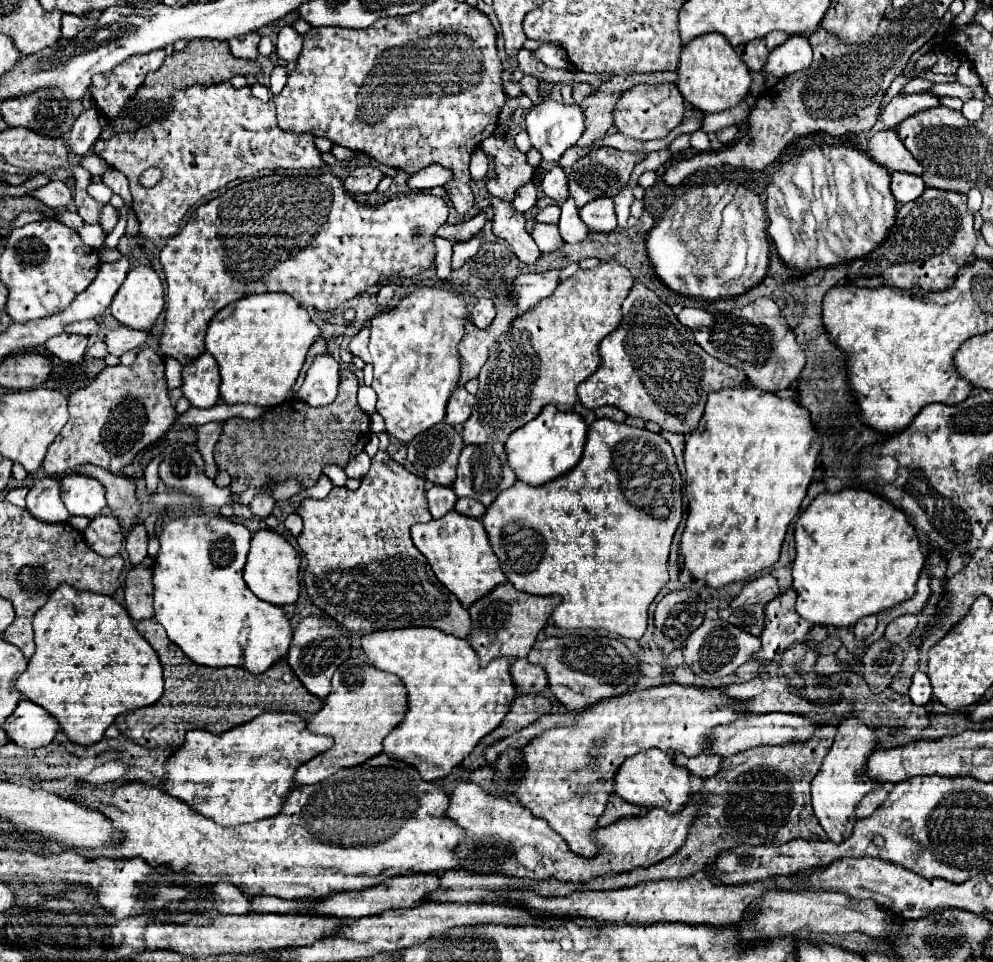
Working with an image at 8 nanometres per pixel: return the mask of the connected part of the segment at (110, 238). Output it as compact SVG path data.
M121 208L118 223L116 224L115 228L106 236L104 244L105 247L117 247L119 239L123 236L123 214L125 214L125 208Z

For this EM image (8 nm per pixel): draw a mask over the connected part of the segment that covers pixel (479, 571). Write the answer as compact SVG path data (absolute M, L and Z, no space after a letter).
M455 510L445 514L439 520L431 520L427 524L415 524L411 528L413 544L427 558L439 582L453 592L459 602L469 608L471 602L477 602L485 594L489 594L495 586L507 582L507 576L499 568L499 562L489 546L489 538L479 520L463 516Z

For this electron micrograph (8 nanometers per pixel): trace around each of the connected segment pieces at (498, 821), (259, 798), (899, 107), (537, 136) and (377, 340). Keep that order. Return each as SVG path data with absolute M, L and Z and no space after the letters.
M461 782L453 790L445 814L465 832L465 840L457 850L461 856L459 870L467 870L471 874L507 874L527 880L589 882L591 878L603 874L623 874L639 866L647 868L675 854L675 850L687 840L687 832L695 820L699 802L701 796L693 794L691 802L677 814L667 814L661 808L653 808L645 816L623 818L611 826L595 830L593 836L599 842L599 854L593 858L573 854L567 842L563 842L563 838L559 838L559 834L555 834L547 822L535 818L525 806L489 794L471 782Z
M267 712L267 714L259 714L259 718L253 718L253 720L247 722L247 724L235 726L235 728L223 732L221 736L215 736L215 734L205 732L205 730L191 730L191 732L187 732L185 744L183 744L179 750L175 750L173 756L167 758L167 762L163 764L163 768L165 768L165 778L167 778L167 780L165 780L165 790L167 790L171 796L183 800L183 802L185 802L187 806L191 806L195 812L203 814L205 818L211 818L213 822L217 822L217 824L221 824L221 826L235 826L235 824L257 822L259 818L271 818L271 816L275 816L275 814L279 812L279 808L283 808L283 802L287 800L287 794L289 794L289 792L293 790L293 786L295 786L295 780L293 780L293 778L295 778L295 770L297 770L303 762L307 762L307 760L311 760L311 758L323 754L323 750L329 750L329 748L331 748L331 738L313 734L311 730L307 730L307 720L305 720L303 716L299 716L299 714L285 714L285 712Z
M933 92L923 94L897 94L883 110L881 110L881 122L887 128L895 128L901 120L921 112L939 106L939 98Z
M545 100L537 106L533 106L527 116L527 132L531 138L533 148L537 148L543 156L543 160L549 162L559 162L559 158L563 156L563 152L571 146L577 144L577 140L581 138L583 130L585 130L585 118L583 118L583 110L579 104L565 104L565 102L555 102L555 100Z
M419 288L411 296L403 298L397 308L377 314L367 324L371 330L369 352L373 356L375 366L375 380L371 386L377 392L377 412L383 416L389 436L403 444L411 442L411 438L429 430L445 418L447 400L451 392L457 388L459 380L457 344L465 334L469 300L471 298L465 288Z

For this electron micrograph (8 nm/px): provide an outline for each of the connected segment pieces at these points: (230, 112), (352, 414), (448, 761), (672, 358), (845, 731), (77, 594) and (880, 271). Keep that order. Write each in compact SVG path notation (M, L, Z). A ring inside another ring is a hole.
M231 82L207 84L207 86L191 86L187 90L177 90L171 96L169 110L165 118L139 128L137 132L115 134L109 140L99 140L95 144L97 156L101 156L109 166L123 172L129 178L129 188L133 194L133 210L139 218L139 236L151 242L159 238L169 238L179 232L179 222L185 212L197 204L209 192L215 192L227 186L235 178L245 178L259 170L277 170L277 168L321 168L325 166L321 160L321 152L313 144L311 134L289 134L277 126L275 104L273 100L261 102L251 94L249 86L233 88ZM147 168L159 168L163 178L153 188L139 186L139 176Z
M341 370L339 396L329 406L313 408L301 400L287 400L269 408L257 420L225 420L221 438L213 452L217 468L227 470L231 476L229 488L241 494L247 488L265 486L269 480L285 482L289 478L311 488L319 480L323 466L335 464L345 468L353 456L363 452L371 436L371 418L357 404L357 388L357 376L351 370Z
M401 628L401 630L379 630L363 636L363 650L369 662L383 670L397 674L409 692L407 718L383 740L383 752L389 758L403 760L405 764L419 770L421 778L435 782L451 774L465 756L479 744L479 740L491 734L505 718L511 702L517 698L517 690L511 678L511 662L507 658L495 658L485 668L479 664L479 656L471 650L471 644L459 636L443 634L443 630L431 628Z
M639 282L623 302L619 328L601 340L599 354L601 364L595 374L577 386L581 404L591 410L611 404L627 416L653 420L663 430L677 434L689 434L699 426L711 390L747 384L743 372L697 346L693 332L677 320L655 292Z
M859 718L843 720L837 726L835 742L827 752L819 774L811 782L815 816L819 824L825 828L829 840L833 840L835 844L851 836L851 830L857 822L857 814L855 814L857 804L865 794L869 794L881 784L875 778L861 778L861 774L865 774L867 770L867 758L877 750L877 746L879 746L879 736L869 726L865 726Z
M61 584L41 606L33 618L35 654L29 658L27 670L17 678L15 688L31 702L43 706L57 718L63 732L81 746L103 740L105 730L121 712L139 710L155 704L163 694L163 670L157 652L137 634L127 610L111 596L81 592L69 584Z
M927 188L917 200L899 208L897 220L879 248L849 264L847 278L863 288L895 286L905 290L921 288L925 292L945 290L955 280L955 274L975 260L975 242L973 214L967 210L967 194Z

